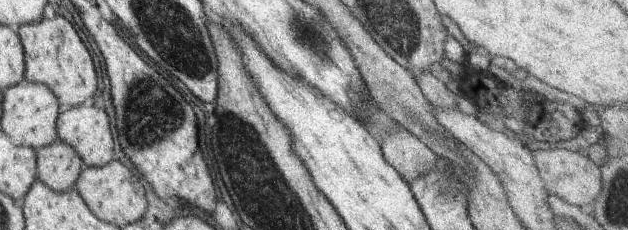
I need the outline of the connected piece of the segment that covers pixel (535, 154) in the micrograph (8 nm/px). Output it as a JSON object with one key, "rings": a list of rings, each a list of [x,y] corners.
{"rings":[[[563,147],[552,149],[538,149],[529,153],[530,161],[533,161],[538,169],[538,174],[543,179],[548,195],[555,195],[568,204],[586,206],[595,203],[602,191],[602,174],[596,165],[589,159],[586,152],[576,152]]]}

